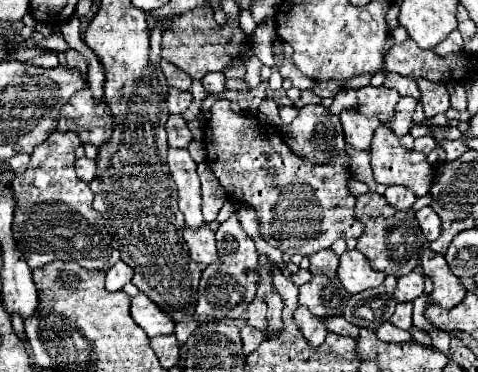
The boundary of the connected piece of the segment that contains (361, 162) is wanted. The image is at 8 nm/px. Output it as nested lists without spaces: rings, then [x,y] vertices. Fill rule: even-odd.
[[[348,147],[346,153],[350,155],[350,165],[352,165],[352,167],[350,167],[350,175],[352,175],[354,179],[364,181],[372,191],[384,193],[384,191],[386,191],[386,185],[378,183],[378,181],[374,179],[374,175],[372,175],[370,155],[366,155],[366,153],[362,153],[362,151],[354,151],[352,147]]]

